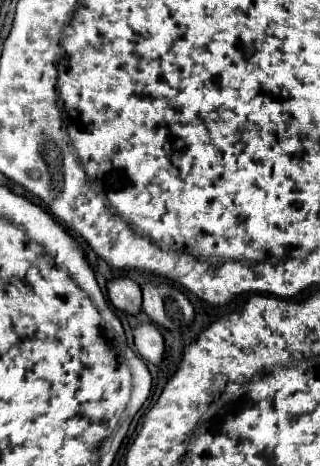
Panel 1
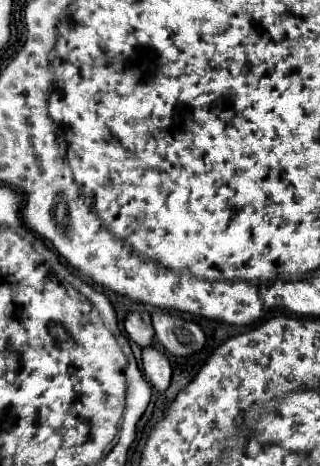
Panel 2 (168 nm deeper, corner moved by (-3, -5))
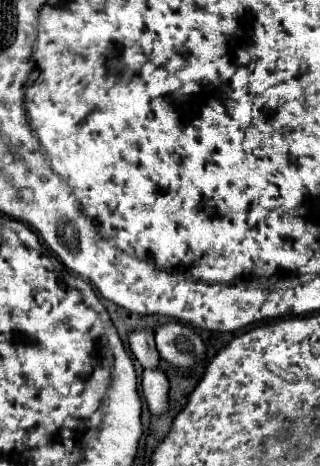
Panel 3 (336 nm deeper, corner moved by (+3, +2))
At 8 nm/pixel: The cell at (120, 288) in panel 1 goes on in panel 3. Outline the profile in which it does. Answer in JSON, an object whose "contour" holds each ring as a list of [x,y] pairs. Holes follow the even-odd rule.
{"contour":[[[138,330],[130,334],[130,350],[134,352],[136,360],[142,364],[142,368],[158,368],[160,354],[154,344],[154,332],[152,330]]]}

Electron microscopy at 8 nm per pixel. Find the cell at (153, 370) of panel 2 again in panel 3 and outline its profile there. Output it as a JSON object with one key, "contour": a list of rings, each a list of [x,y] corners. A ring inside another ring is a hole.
{"contour":[[[144,370],[142,394],[152,414],[160,416],[168,410],[168,380],[162,370]]]}

